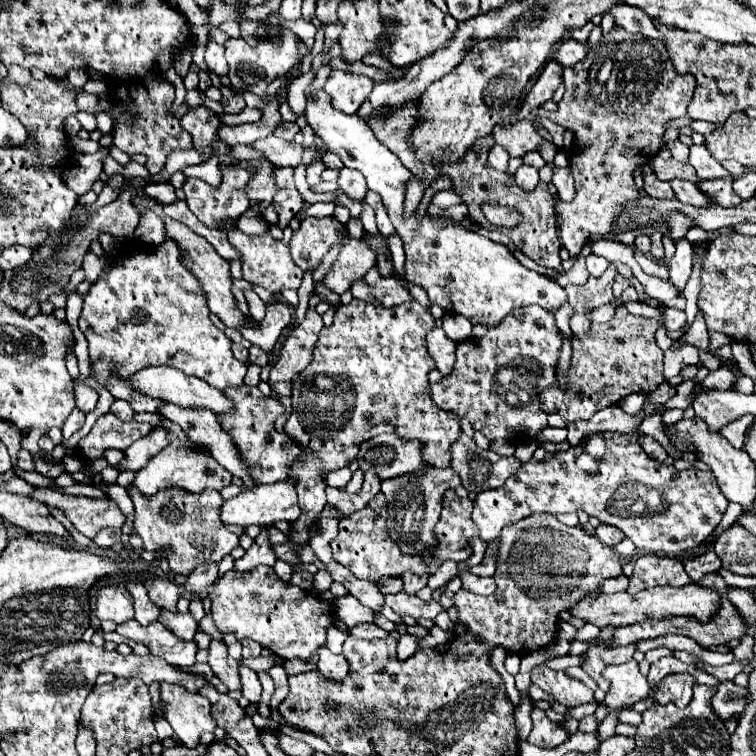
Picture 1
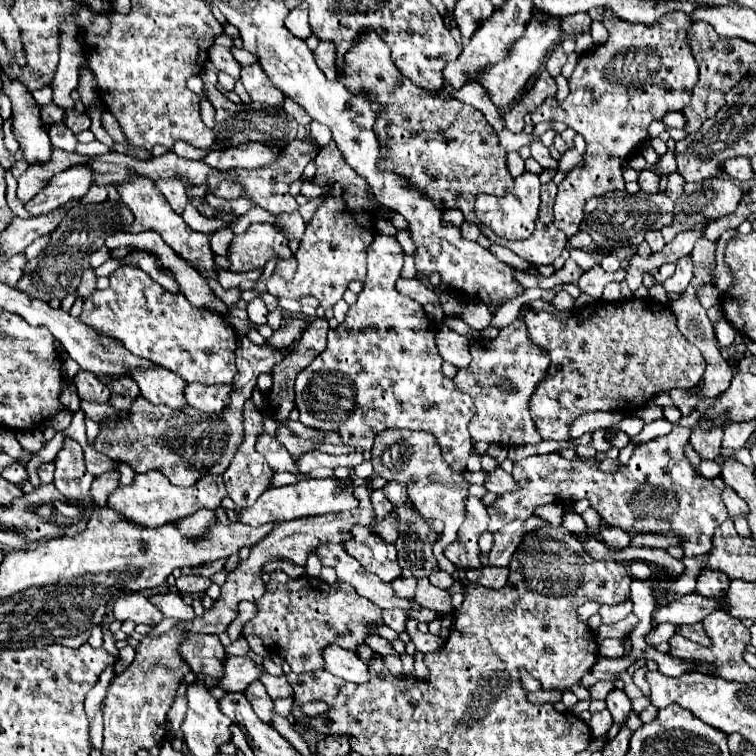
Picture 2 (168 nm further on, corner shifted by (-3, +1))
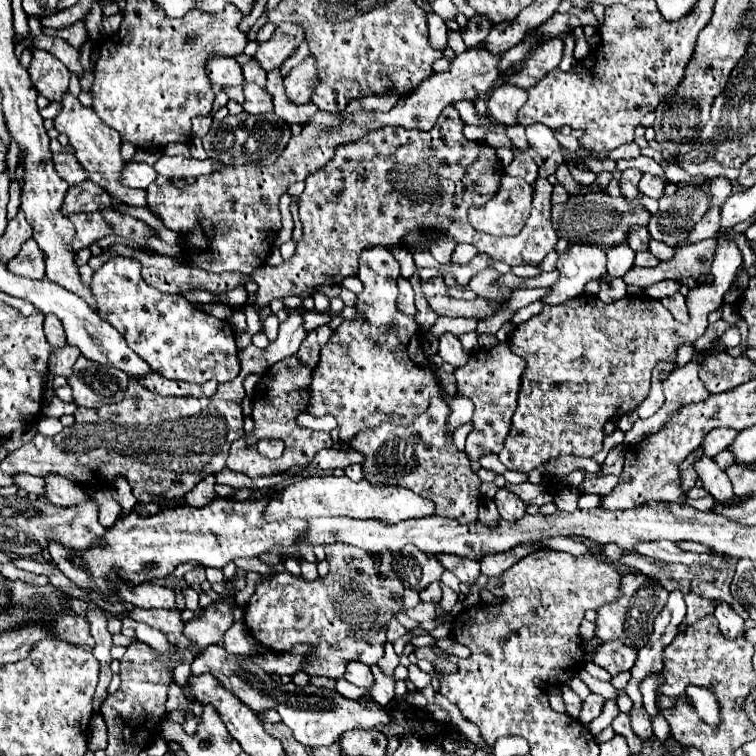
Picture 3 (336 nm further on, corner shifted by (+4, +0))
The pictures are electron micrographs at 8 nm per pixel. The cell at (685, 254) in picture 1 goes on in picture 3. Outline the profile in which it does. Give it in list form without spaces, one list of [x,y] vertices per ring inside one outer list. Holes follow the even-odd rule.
[[[663,280],[663,282],[657,282],[657,284],[649,286],[645,290],[645,294],[651,296],[651,298],[661,300],[665,296],[673,296],[675,292],[679,292],[679,288],[681,288],[681,282],[677,282],[677,280]]]

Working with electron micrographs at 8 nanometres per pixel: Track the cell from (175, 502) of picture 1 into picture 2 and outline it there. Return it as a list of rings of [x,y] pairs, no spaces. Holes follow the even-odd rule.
[[[200,509],[200,513],[180,519],[180,525],[184,525],[184,533],[192,533],[192,537],[198,537],[200,529],[204,529],[204,525],[208,525],[208,521],[212,521],[212,513],[214,511],[210,511],[210,509]]]

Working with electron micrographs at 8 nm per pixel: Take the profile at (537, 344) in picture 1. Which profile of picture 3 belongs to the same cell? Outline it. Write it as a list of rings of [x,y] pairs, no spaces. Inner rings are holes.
[[[499,342],[495,348],[489,350],[487,348],[473,350],[469,362],[453,372],[457,380],[457,390],[475,404],[473,430],[467,436],[467,448],[465,448],[469,458],[479,460],[483,454],[489,452],[499,454],[503,450],[505,438],[511,430],[511,416],[517,408],[517,394],[521,390],[523,372],[525,362],[521,356],[509,350],[509,342]]]

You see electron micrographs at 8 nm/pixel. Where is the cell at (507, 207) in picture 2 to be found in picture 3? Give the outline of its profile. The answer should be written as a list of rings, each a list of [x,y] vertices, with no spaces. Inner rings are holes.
[[[505,174],[499,192],[483,206],[469,208],[469,222],[477,232],[491,236],[517,236],[529,218],[533,186],[523,178]]]

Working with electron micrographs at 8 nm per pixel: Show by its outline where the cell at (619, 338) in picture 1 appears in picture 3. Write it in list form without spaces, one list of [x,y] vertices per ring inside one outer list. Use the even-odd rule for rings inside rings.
[[[719,238],[719,248],[713,260],[713,284],[697,286],[691,290],[691,312],[689,322],[675,322],[671,312],[663,308],[659,300],[641,296],[627,296],[613,304],[601,302],[597,296],[579,296],[559,306],[545,306],[541,314],[519,324],[509,336],[509,346],[527,362],[527,370],[521,378],[519,404],[513,414],[513,426],[505,440],[505,448],[499,452],[499,460],[507,470],[531,472],[551,458],[573,454],[589,456],[601,452],[603,426],[611,418],[633,412],[649,394],[651,372],[661,360],[675,362],[677,350],[683,344],[693,344],[707,328],[707,314],[721,306],[723,294],[731,288],[735,274],[741,266],[741,252],[737,246],[725,238]]]

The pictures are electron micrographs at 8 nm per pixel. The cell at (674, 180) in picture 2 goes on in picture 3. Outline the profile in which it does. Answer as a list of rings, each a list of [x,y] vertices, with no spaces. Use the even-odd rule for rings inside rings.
[[[643,174],[643,178],[639,180],[639,190],[641,190],[643,194],[655,198],[655,200],[659,200],[659,198],[663,196],[665,186],[667,186],[665,178],[661,178],[661,176],[653,176],[653,174]]]

